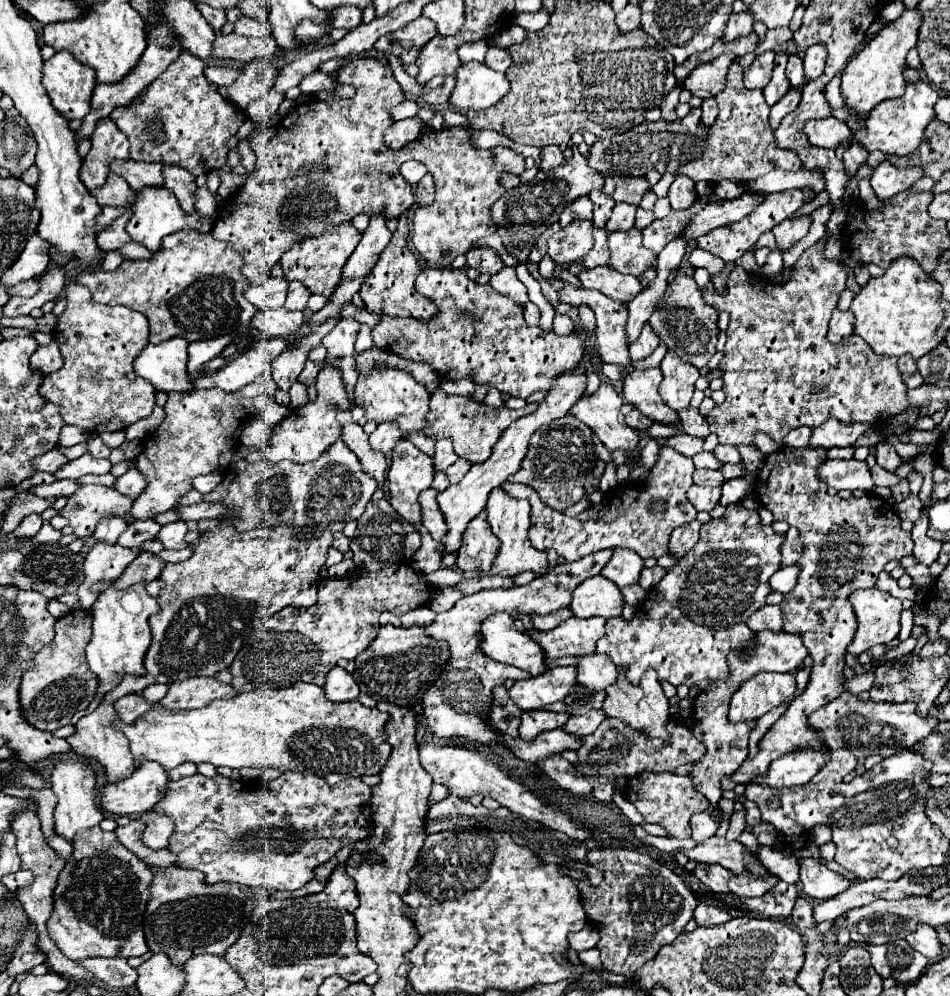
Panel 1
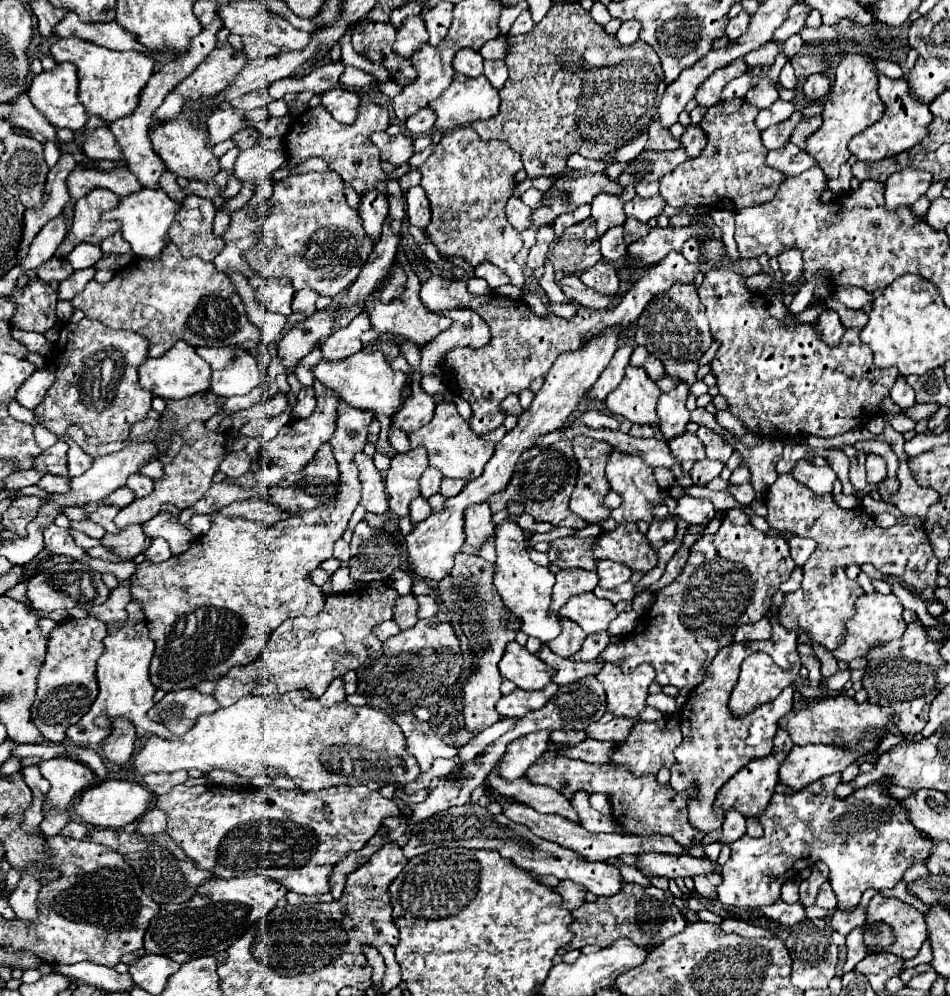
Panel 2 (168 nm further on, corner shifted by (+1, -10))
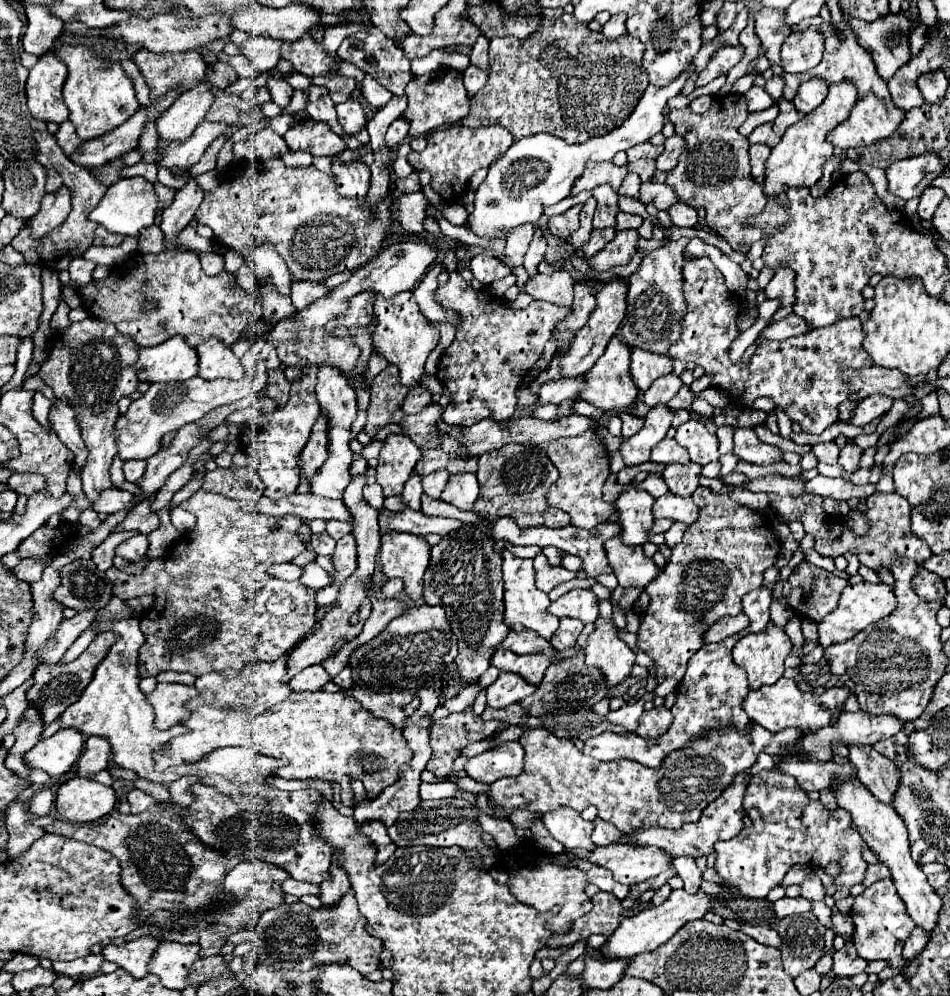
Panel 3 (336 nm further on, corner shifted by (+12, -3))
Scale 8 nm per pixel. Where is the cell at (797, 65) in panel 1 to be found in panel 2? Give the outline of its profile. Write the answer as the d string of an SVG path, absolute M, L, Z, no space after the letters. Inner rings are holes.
M785 63L785 67L781 69L781 75L779 75L779 81L781 81L781 85L783 85L785 89L797 87L797 77L795 77L795 73L793 73L791 63Z

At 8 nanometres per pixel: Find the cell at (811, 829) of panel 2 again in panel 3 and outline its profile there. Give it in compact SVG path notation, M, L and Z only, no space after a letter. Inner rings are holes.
M762 770L746 788L744 810L752 826L744 828L728 842L716 844L716 872L724 878L726 886L738 886L742 896L766 898L772 888L782 884L794 864L812 868L826 868L832 862L840 864L842 872L834 880L838 888L852 888L864 880L868 864L862 860L862 848L866 842L852 830L846 810L828 810L820 800L810 800L792 776Z

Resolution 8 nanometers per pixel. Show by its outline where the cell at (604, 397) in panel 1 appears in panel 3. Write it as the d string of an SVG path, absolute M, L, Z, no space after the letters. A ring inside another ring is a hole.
M630 482L628 486L622 486L620 498L614 504L618 510L618 520L622 524L622 544L644 546L648 542L648 532L654 524L654 498L638 484Z

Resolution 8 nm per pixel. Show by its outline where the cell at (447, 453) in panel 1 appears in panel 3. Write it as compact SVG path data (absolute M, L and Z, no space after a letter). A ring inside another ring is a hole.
M412 476L412 478L408 478L408 482L404 484L402 500L406 502L408 508L420 510L420 498L422 498L422 478L420 478L420 476Z

